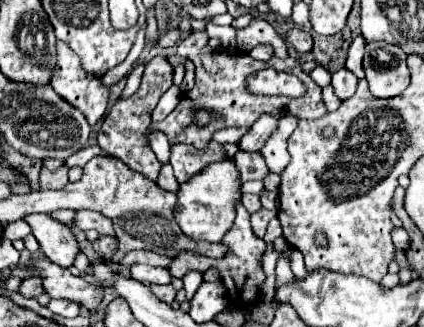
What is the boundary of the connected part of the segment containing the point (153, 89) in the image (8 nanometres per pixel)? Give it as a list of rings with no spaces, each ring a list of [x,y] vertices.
[[[155,56],[147,66],[145,66],[145,72],[143,72],[143,78],[141,78],[141,86],[139,90],[135,92],[135,96],[129,96],[129,98],[117,98],[117,102],[111,106],[111,110],[107,112],[107,116],[103,118],[103,126],[101,126],[101,132],[99,132],[99,146],[101,150],[109,152],[111,156],[119,158],[123,164],[127,164],[131,170],[135,172],[141,172],[143,176],[147,176],[149,180],[157,182],[157,176],[159,176],[159,170],[161,170],[161,164],[159,160],[155,158],[153,150],[147,146],[145,142],[145,128],[151,124],[151,112],[153,108],[157,106],[159,98],[165,94],[165,90],[173,84],[173,66],[169,64],[169,60],[165,56]]]

